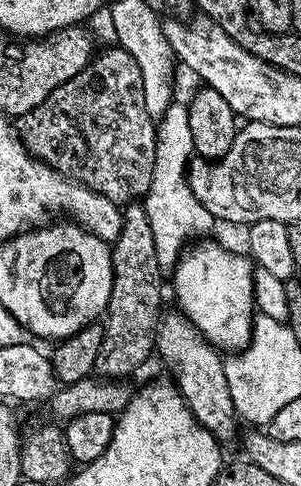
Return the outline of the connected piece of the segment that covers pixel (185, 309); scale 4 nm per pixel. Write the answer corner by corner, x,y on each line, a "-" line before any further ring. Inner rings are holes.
202,240
191,245
178,259
172,270
174,298
180,313
211,346
222,352
237,352
249,344
254,331
256,267
245,253
229,254
224,247
210,241

